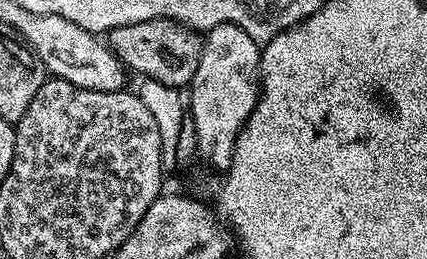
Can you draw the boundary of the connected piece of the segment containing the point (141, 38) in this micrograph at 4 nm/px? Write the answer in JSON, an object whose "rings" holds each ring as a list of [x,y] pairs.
{"rings":[[[154,18],[110,31],[109,45],[124,67],[133,72],[136,70],[144,79],[158,79],[161,74],[159,70],[164,70],[187,84],[199,63],[198,53],[187,54],[187,34],[189,35],[188,27],[172,18]]]}

